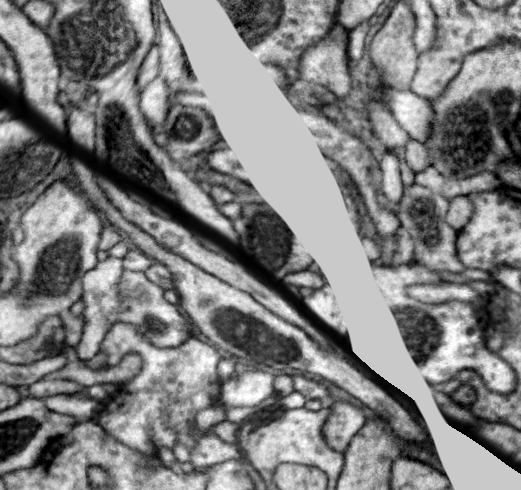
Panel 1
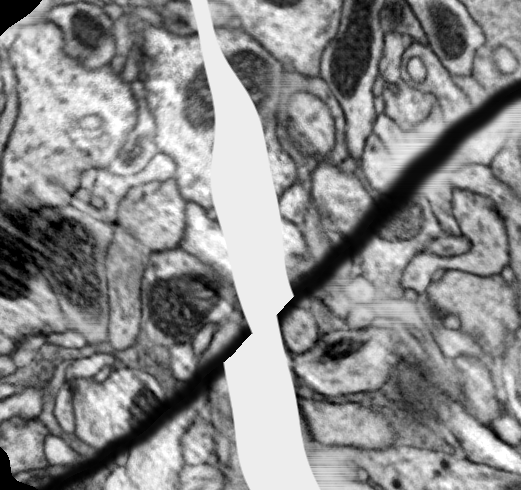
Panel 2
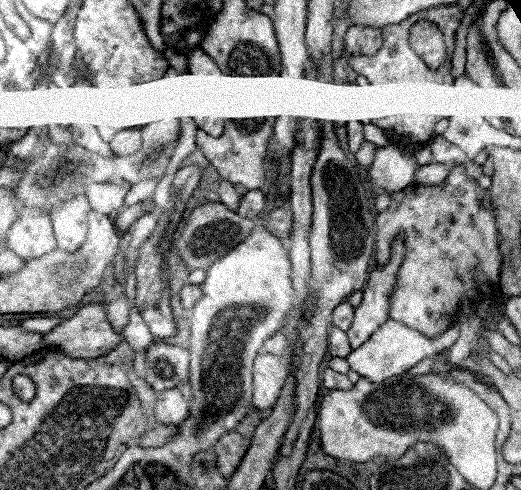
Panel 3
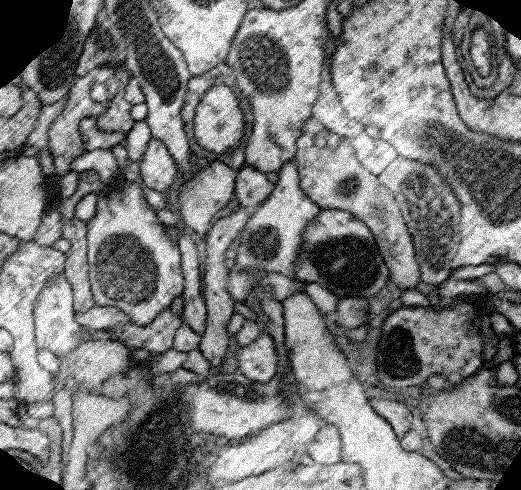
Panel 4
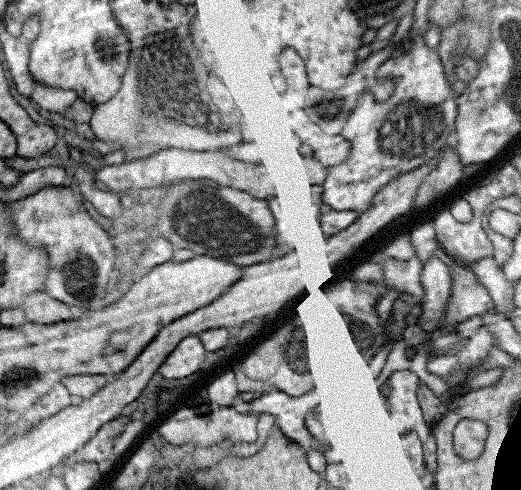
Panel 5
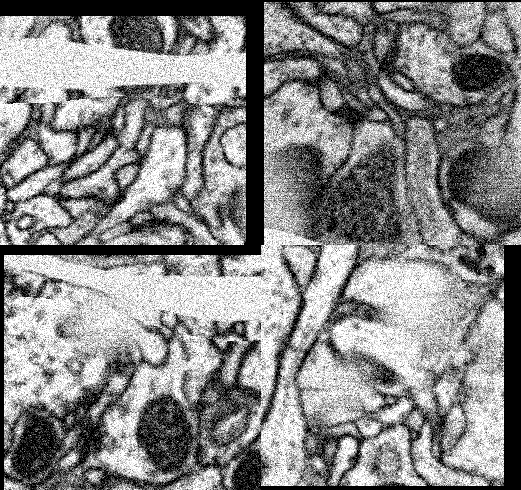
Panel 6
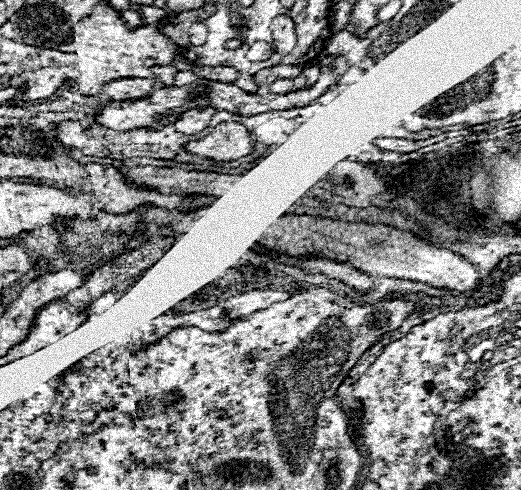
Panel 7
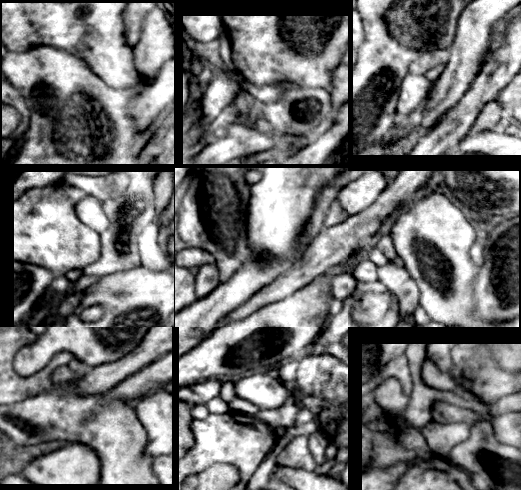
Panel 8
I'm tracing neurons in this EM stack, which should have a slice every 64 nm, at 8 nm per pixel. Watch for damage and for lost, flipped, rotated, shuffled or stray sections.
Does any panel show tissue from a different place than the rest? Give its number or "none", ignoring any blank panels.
7

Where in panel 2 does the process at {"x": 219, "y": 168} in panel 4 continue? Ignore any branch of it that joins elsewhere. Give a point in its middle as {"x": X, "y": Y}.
{"x": 345, "y": 201}

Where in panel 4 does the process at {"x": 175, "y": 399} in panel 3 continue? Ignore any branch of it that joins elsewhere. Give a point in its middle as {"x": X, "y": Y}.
{"x": 396, "y": 413}

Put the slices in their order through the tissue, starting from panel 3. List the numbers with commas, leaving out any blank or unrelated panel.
3, 1, 8, 5, 6, 2, 4

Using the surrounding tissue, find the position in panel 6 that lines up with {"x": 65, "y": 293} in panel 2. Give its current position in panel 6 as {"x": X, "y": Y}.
{"x": 362, "y": 157}

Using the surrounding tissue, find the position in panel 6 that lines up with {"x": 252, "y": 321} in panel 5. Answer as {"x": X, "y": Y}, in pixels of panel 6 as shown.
{"x": 307, "y": 441}

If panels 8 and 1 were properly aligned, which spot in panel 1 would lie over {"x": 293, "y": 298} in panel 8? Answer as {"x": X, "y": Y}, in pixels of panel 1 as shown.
{"x": 218, "y": 284}

